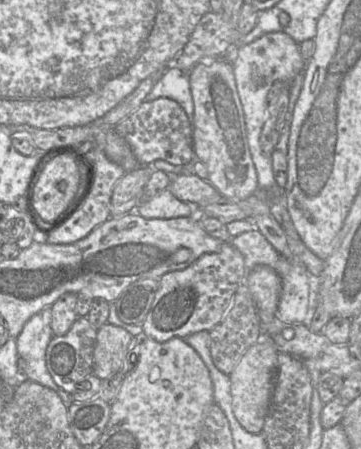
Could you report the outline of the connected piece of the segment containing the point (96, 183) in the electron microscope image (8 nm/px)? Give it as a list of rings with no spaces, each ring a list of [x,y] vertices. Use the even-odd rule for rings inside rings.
[[[96,145],[86,158],[90,162],[92,179],[89,193],[78,211],[64,224],[48,235],[43,235],[50,244],[72,244],[85,238],[91,231],[111,217],[110,204],[113,189],[117,182],[126,174],[125,170],[111,161],[105,153]]]

